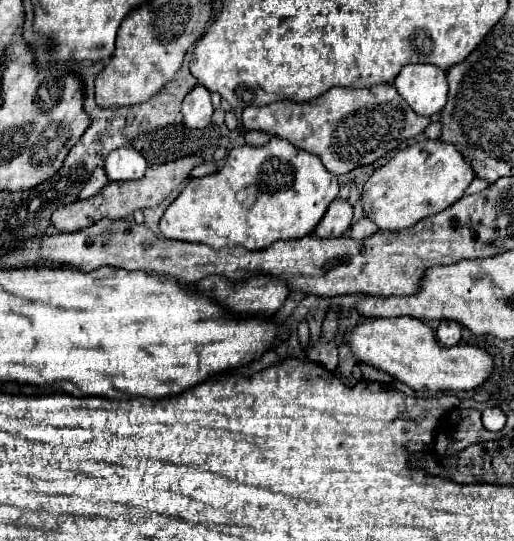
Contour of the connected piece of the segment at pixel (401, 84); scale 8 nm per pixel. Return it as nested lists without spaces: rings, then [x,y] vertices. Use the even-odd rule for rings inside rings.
[[[405,65],[393,85],[417,115],[435,115],[447,101],[447,73],[435,65]]]

